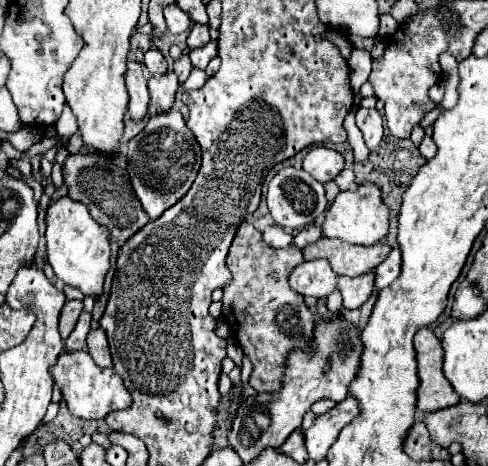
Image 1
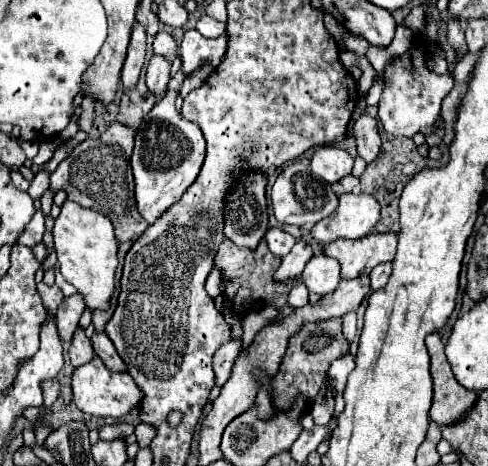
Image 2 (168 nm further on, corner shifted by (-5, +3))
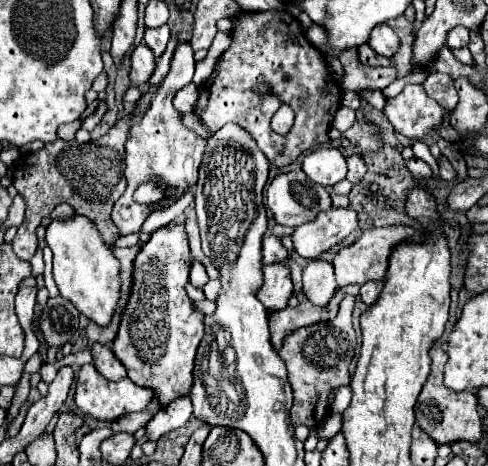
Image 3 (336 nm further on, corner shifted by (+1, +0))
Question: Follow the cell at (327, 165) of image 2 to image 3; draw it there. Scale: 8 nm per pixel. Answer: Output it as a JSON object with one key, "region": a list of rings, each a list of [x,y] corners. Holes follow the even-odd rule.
{"region":[[[319,148],[305,156],[303,172],[321,186],[335,186],[347,176],[347,162],[335,148]]]}

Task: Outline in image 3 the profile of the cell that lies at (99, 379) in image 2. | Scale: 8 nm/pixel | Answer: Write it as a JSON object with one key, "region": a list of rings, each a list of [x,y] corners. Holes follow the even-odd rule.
{"region":[[[85,364],[79,370],[77,376],[77,388],[75,388],[75,404],[77,408],[87,414],[93,416],[99,422],[115,422],[125,414],[131,412],[141,412],[145,410],[145,406],[153,400],[153,392],[145,390],[145,388],[137,388],[129,378],[123,378],[119,382],[111,382],[107,378],[103,378],[93,364]]]}

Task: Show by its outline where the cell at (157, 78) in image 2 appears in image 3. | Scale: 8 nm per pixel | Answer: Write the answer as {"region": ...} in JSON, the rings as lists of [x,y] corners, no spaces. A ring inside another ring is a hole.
{"region":[[[141,44],[131,54],[129,78],[135,86],[145,86],[149,82],[149,78],[153,76],[153,72],[155,72],[155,56],[153,56],[153,52],[149,52],[149,48],[145,44]]]}

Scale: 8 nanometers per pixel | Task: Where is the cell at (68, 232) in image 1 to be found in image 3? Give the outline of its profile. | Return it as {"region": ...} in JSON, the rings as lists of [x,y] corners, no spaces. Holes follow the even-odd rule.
{"region":[[[71,216],[71,218],[57,218],[47,226],[47,244],[53,250],[53,278],[57,282],[57,288],[61,292],[63,298],[71,300],[73,306],[85,314],[89,320],[93,320],[99,326],[107,326],[113,312],[115,312],[115,304],[119,300],[119,260],[113,256],[111,248],[103,242],[101,232],[97,230],[97,226],[93,224],[93,220],[89,220],[87,216]]]}

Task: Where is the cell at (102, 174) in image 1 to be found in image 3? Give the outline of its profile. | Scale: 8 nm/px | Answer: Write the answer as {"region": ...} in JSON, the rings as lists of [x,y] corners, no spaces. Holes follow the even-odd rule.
{"region":[[[149,86],[145,90],[145,94],[133,104],[133,108],[123,114],[105,136],[91,140],[87,144],[79,144],[77,140],[57,140],[53,144],[45,144],[39,152],[33,154],[23,154],[17,162],[15,162],[15,178],[13,184],[19,190],[19,194],[25,198],[25,220],[17,230],[17,236],[13,238],[11,246],[13,252],[21,258],[21,260],[31,260],[31,256],[37,252],[37,236],[35,236],[35,228],[41,224],[43,216],[49,216],[51,210],[61,204],[67,202],[75,208],[77,214],[85,214],[87,218],[95,220],[97,228],[101,230],[101,236],[105,240],[105,244],[109,248],[115,246],[117,238],[119,238],[119,228],[113,224],[111,220],[111,208],[113,204],[119,200],[119,196],[125,192],[125,176],[123,176],[123,168],[125,168],[125,140],[129,134],[129,128],[133,124],[133,120],[141,118],[143,112],[149,108],[149,100],[153,98],[157,86]]]}

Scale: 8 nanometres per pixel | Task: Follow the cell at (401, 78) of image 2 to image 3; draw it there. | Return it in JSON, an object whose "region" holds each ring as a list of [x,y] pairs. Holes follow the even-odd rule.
{"region":[[[405,86],[403,92],[395,98],[389,98],[383,114],[395,128],[395,132],[411,138],[411,140],[425,140],[427,136],[435,134],[443,108],[433,100],[423,86]]]}

